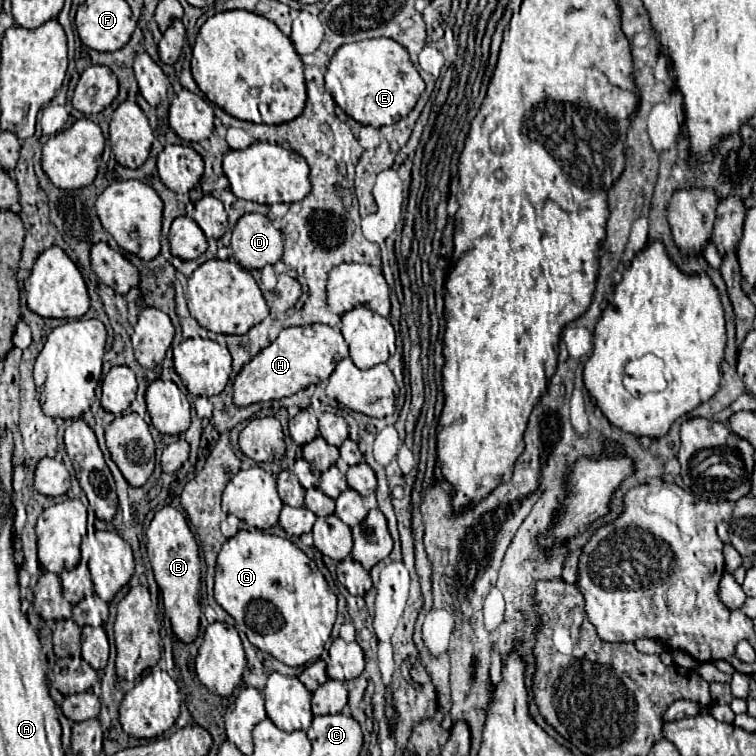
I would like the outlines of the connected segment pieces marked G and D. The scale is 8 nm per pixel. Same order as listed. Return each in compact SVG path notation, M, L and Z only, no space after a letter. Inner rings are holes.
M238 531L222 545L214 599L234 617L236 629L244 631L252 645L292 667L316 661L322 655L336 621L336 595L330 593L314 561L288 539L268 533Z
M246 213L232 229L230 247L244 269L262 269L282 257L282 233L266 215Z

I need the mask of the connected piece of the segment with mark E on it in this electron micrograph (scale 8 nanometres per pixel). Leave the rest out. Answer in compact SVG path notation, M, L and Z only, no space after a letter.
M364 39L342 45L324 76L326 91L360 125L382 127L406 117L424 91L424 81L410 61L408 51L394 39Z

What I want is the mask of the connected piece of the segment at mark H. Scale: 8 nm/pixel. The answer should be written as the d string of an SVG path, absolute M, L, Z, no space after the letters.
M322 323L306 327L286 327L280 335L250 359L232 381L232 401L238 407L248 407L260 401L290 397L308 385L326 381L336 363L348 355L348 345L336 327Z

